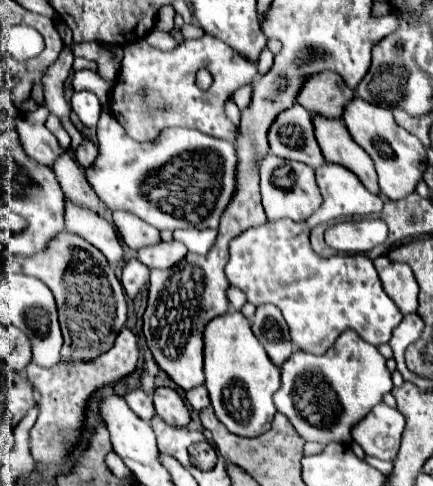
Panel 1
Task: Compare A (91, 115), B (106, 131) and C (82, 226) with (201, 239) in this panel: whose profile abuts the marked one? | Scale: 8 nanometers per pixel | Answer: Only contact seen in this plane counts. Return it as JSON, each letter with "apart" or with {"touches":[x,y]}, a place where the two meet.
{"A":"apart","B":{"touches":[195,227]},"C":"apart"}

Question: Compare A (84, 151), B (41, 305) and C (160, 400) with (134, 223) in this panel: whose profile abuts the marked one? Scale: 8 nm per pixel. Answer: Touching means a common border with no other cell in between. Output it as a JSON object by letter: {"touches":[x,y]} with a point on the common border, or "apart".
{"A":"apart","B":"apart","C":"apart"}

